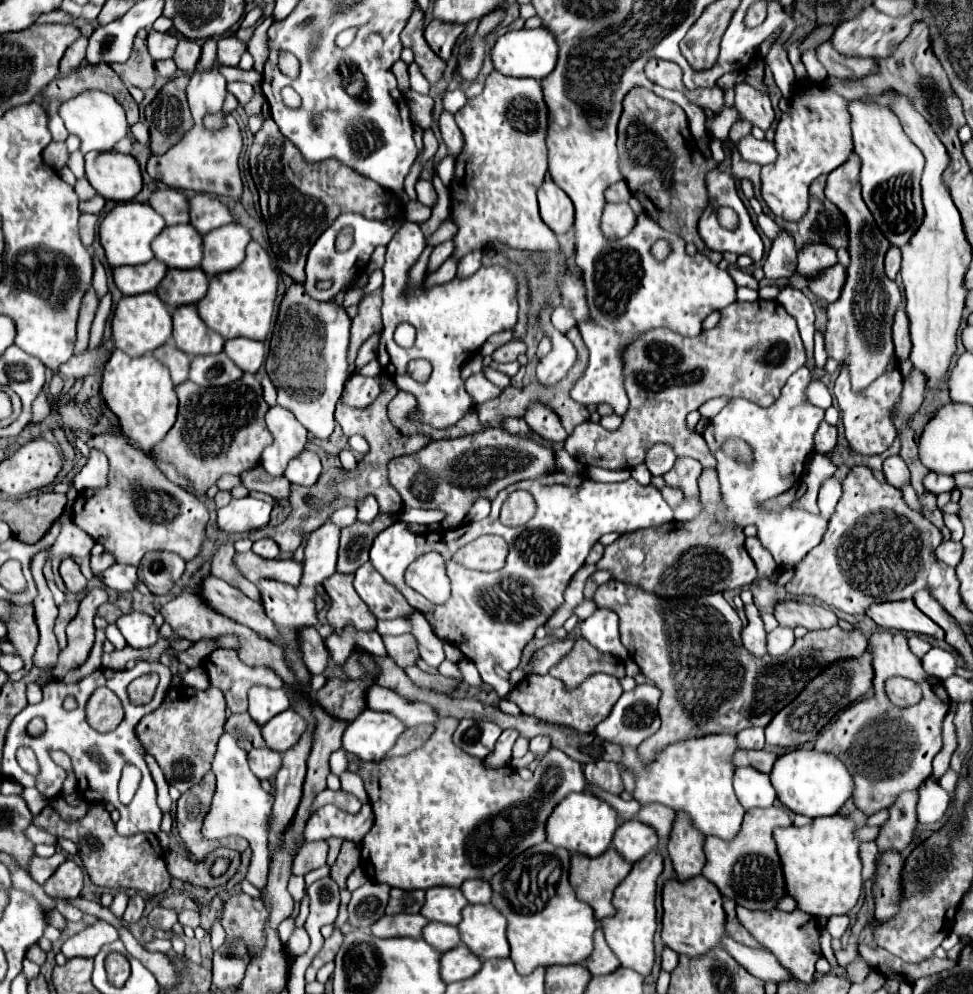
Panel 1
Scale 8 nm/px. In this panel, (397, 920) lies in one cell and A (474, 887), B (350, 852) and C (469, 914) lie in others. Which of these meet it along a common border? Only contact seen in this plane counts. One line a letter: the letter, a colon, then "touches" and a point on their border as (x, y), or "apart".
A: apart
B: apart
C: apart

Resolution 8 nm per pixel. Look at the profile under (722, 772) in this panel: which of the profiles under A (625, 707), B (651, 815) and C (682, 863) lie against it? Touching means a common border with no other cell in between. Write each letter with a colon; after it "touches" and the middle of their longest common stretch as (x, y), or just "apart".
A: touches (630, 746)
B: touches (662, 803)
C: touches (692, 822)

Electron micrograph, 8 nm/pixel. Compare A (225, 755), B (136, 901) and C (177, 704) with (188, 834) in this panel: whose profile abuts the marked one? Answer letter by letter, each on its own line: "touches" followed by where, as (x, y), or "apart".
A: touches (207, 811)
B: apart
C: touches (196, 783)

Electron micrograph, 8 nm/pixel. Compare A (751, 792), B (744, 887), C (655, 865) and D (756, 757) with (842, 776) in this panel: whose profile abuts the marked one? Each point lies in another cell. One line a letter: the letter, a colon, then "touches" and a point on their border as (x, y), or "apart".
A: touches (773, 787)
B: touches (783, 805)
C: apart
D: touches (773, 765)

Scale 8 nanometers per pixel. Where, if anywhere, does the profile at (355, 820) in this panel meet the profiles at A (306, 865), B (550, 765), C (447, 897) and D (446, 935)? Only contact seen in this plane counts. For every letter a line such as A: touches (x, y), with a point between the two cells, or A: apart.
A: touches (316, 841)
B: touches (373, 821)
C: apart
D: apart

